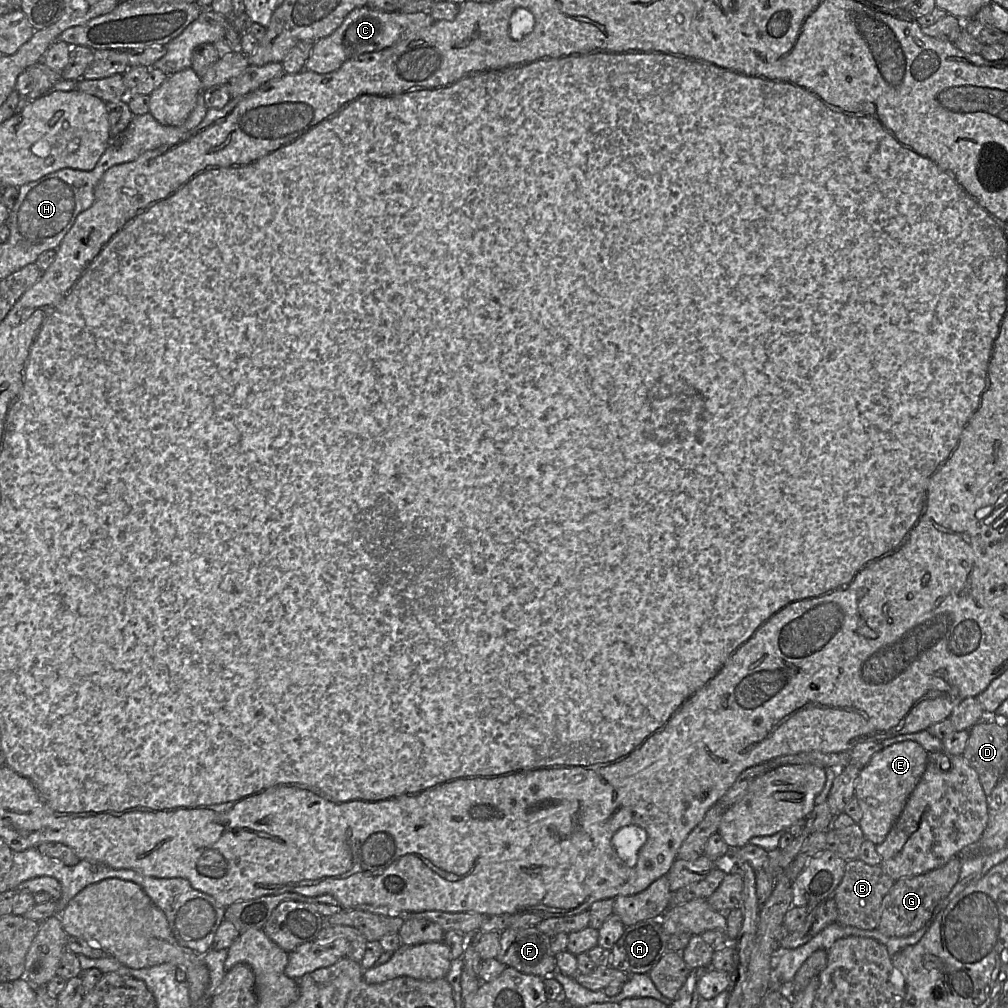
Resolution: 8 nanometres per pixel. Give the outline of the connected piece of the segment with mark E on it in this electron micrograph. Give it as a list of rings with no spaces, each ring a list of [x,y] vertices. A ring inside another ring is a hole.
[[[916,741],[898,742],[872,755],[856,779],[855,796],[862,811],[859,826],[866,840],[882,843],[902,813],[927,765],[928,752]]]

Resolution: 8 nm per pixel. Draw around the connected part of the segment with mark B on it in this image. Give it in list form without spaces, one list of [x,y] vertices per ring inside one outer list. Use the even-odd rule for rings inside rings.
[[[858,858],[846,861],[844,876],[832,895],[838,910],[835,923],[866,930],[876,929],[881,919],[883,898],[894,882],[880,865],[868,865]]]

